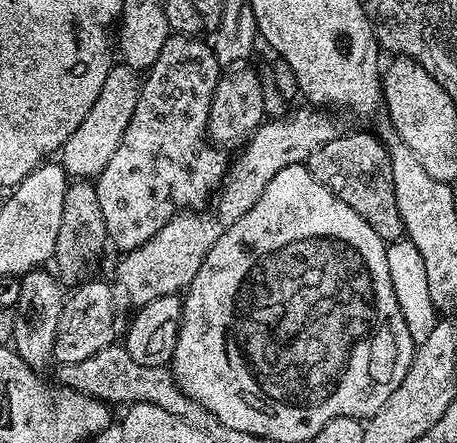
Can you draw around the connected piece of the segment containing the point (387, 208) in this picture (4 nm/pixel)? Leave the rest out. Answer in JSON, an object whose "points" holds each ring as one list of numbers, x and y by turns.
{"points":[[375,132,348,133,336,137,330,143,318,147,307,161,308,169,346,207,354,207,385,243,398,241,405,236,402,215,398,211,398,199,394,195,394,171,388,149]]}

